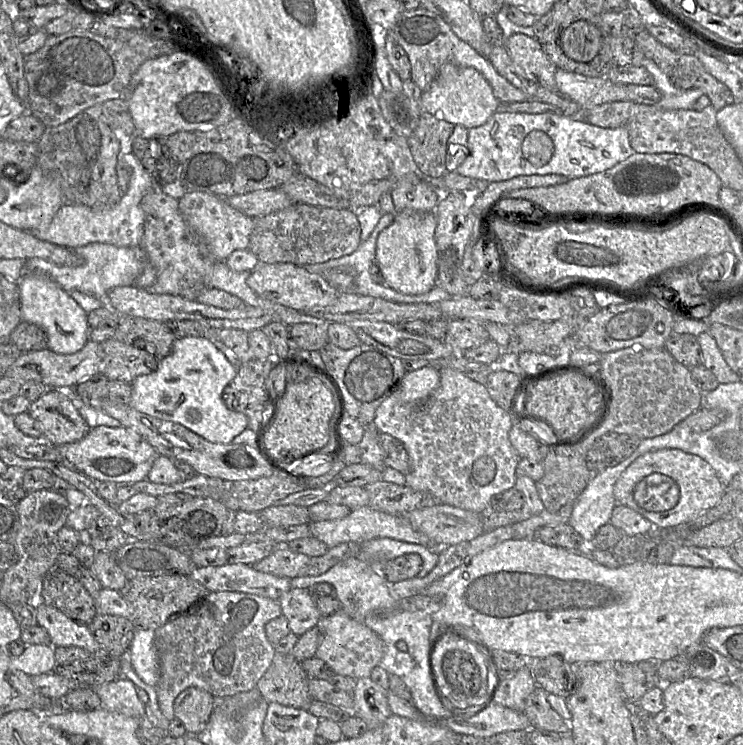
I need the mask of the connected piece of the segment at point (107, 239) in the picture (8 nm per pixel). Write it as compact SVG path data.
M127 147L124 148L122 158L130 167L130 181L128 190L122 195L117 205L109 210L94 210L85 205L65 204L47 226L30 232L40 240L69 249L91 243L110 244L117 247L139 246L144 233L144 212L141 208L141 200L154 188L154 180Z

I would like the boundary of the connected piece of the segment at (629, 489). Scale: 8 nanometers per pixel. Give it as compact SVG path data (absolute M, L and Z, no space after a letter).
M666 448L637 458L615 483L614 497L618 504L632 508L651 521L654 528L672 528L715 507L725 491L713 468L701 457Z

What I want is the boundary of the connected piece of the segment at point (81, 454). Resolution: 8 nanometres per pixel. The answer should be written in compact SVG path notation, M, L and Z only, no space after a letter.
M97 426L80 440L57 446L62 456L74 469L94 481L110 481L115 484L134 484L147 478L159 456L156 449L139 433L120 427Z

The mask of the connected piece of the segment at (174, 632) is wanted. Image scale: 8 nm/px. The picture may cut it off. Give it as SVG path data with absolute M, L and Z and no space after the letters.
M237 591L209 592L187 611L172 617L155 631L155 647L159 661L159 680L155 686L158 704L164 717L170 721L174 716L177 696L189 687L203 689L216 699L257 688L259 680L277 654L265 632L266 624L282 615L279 600Z

